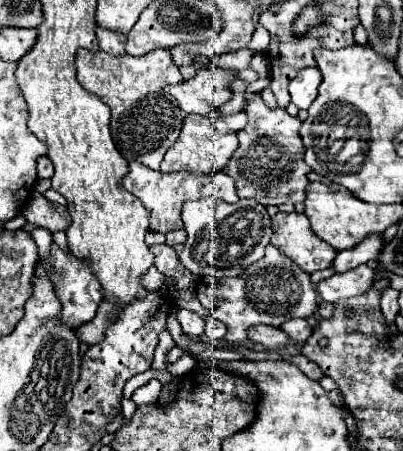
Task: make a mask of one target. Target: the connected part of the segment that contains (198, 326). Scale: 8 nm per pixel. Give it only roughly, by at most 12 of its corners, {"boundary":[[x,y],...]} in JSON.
{"boundary":[[178,309],[182,331],[190,337],[204,333],[204,319],[188,309]]}

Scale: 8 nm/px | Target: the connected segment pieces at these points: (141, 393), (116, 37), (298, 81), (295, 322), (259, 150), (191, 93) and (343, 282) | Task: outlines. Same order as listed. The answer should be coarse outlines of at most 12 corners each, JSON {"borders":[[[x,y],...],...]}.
{"borders":[[[152,379],[134,391],[136,405],[156,403],[162,383]],[[98,27],[102,51],[124,55],[126,35]],[[302,69],[290,81],[292,103],[308,109],[318,95],[322,75]],[[290,319],[282,331],[298,345],[312,335],[306,319]],[[250,101],[224,169],[238,197],[304,201],[302,121]],[[202,67],[166,87],[188,115],[220,109],[236,71]],[[368,265],[334,273],[318,283],[318,295],[338,299],[364,295],[374,283]]]}

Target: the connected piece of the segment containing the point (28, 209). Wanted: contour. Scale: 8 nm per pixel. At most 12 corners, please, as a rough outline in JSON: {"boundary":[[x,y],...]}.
{"boundary":[[32,193],[22,207],[28,223],[52,233],[70,225],[68,209]]}

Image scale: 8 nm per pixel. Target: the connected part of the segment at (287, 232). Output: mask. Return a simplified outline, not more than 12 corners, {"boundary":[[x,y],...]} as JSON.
{"boundary":[[276,213],[272,245],[306,273],[330,267],[334,247],[302,213]]}

